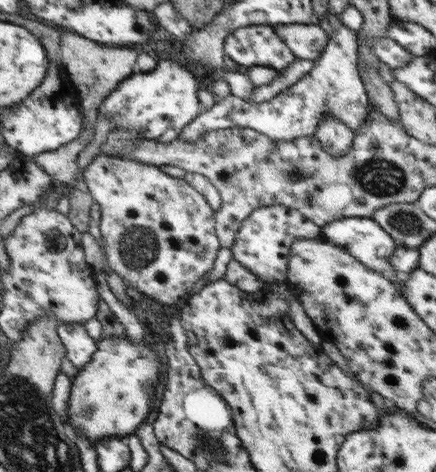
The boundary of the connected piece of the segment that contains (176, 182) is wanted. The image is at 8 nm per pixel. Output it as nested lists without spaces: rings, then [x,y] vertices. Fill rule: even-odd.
[[[98,155],[83,171],[89,191],[102,207],[102,248],[109,267],[128,283],[135,283],[137,291],[156,299],[172,310],[172,305],[192,293],[196,283],[216,268],[222,247],[217,231],[217,211],[209,199],[187,177],[176,178],[162,172],[160,166],[142,163],[114,155]]]

